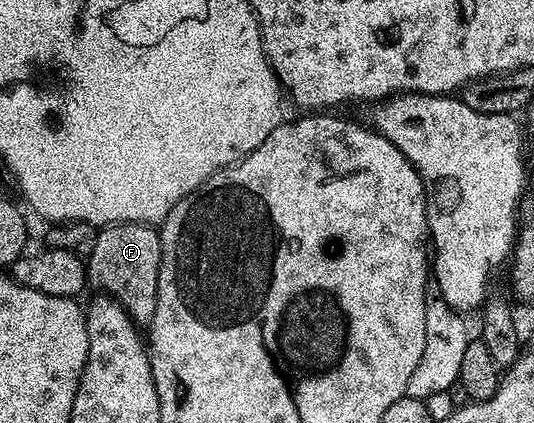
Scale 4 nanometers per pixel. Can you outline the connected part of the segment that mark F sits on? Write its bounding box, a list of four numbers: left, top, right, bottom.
[86,223,160,325]

